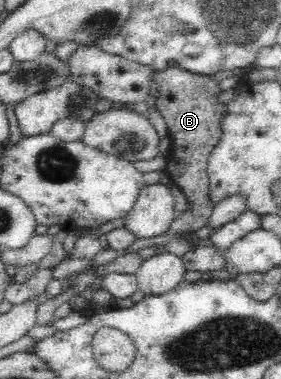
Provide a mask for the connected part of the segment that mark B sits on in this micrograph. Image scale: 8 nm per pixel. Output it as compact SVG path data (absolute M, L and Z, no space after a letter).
M168 67L162 71L155 72L153 78L157 86L157 99L155 107L160 112L166 125L168 126L168 137L173 142L170 153L166 156L167 168L165 173L171 180L172 185L177 185L186 195L190 205L182 215L176 214L175 218L168 228L168 232L160 234L154 238L137 238L128 248L122 250L100 249L96 254L93 267L86 268L80 272L76 281L73 283L73 293L61 293L55 297L49 298L44 303L40 303L36 310L36 323L46 325L53 319L53 314L57 307L64 302L69 302L73 296L79 295L96 280L99 267L108 266L124 254L132 254L140 248L154 246L154 244L166 244L173 240L176 234L186 231L196 231L207 224L209 216L212 215L214 205L210 203L208 197L208 188L210 188L210 179L208 179L208 160L212 150L218 146L222 138L222 126L220 126L221 116L225 113L226 105L224 102L217 101L220 90L220 80L212 79L210 74L196 74L182 67Z

